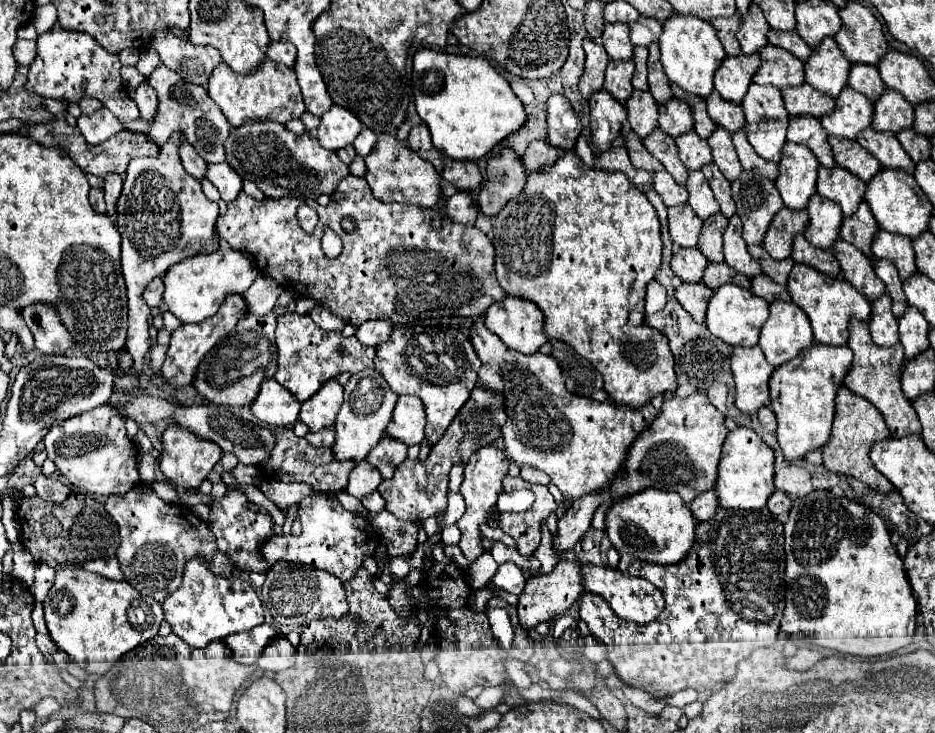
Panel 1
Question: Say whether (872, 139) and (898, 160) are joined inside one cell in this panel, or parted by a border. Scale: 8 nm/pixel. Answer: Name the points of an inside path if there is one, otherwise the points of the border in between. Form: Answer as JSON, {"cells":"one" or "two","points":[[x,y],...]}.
{"cells":"one","points":[[881,139],[894,147]]}

